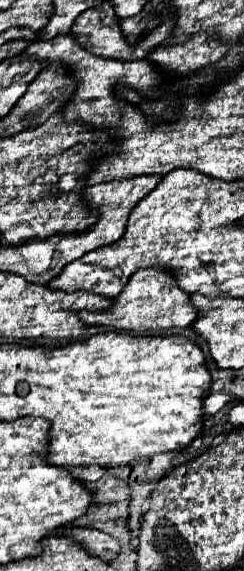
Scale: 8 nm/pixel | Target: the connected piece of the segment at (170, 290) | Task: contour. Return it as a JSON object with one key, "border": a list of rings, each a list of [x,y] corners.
{"border":[[[155,267],[155,269],[139,269],[135,275],[131,275],[129,283],[125,285],[123,293],[119,297],[111,299],[111,307],[103,311],[81,311],[79,319],[89,325],[105,325],[125,331],[157,331],[157,329],[171,329],[171,327],[189,327],[197,317],[195,307],[189,303],[189,295],[181,291],[167,269]]]}

